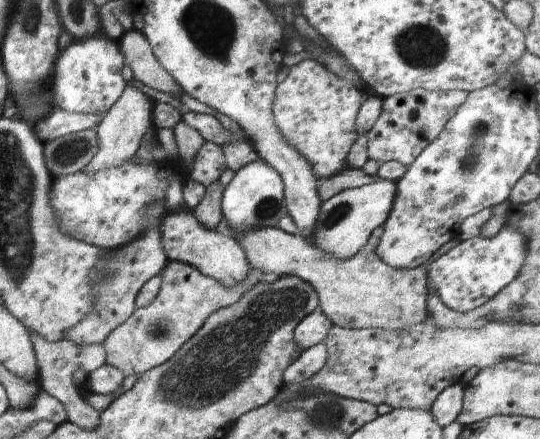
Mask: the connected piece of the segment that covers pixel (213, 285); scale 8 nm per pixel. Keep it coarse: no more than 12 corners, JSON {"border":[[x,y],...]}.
{"border":[[169,260],[156,299],[103,343],[123,376],[168,362],[210,315],[234,287]]}

